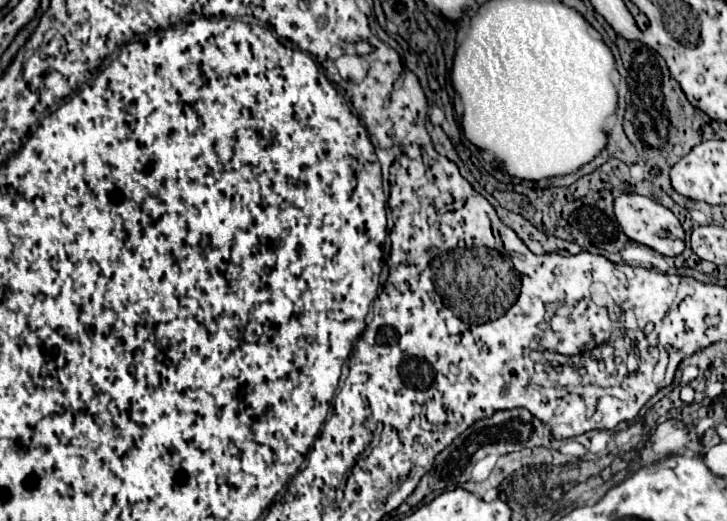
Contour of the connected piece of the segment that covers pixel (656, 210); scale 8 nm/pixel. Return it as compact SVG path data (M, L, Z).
M622 193L614 203L614 211L616 211L616 217L618 217L622 231L632 241L646 245L646 247L650 247L666 257L676 257L684 251L684 229L682 229L680 221L676 219L676 215L670 209L666 209L664 205L660 205L648 197L642 197L642 195Z

